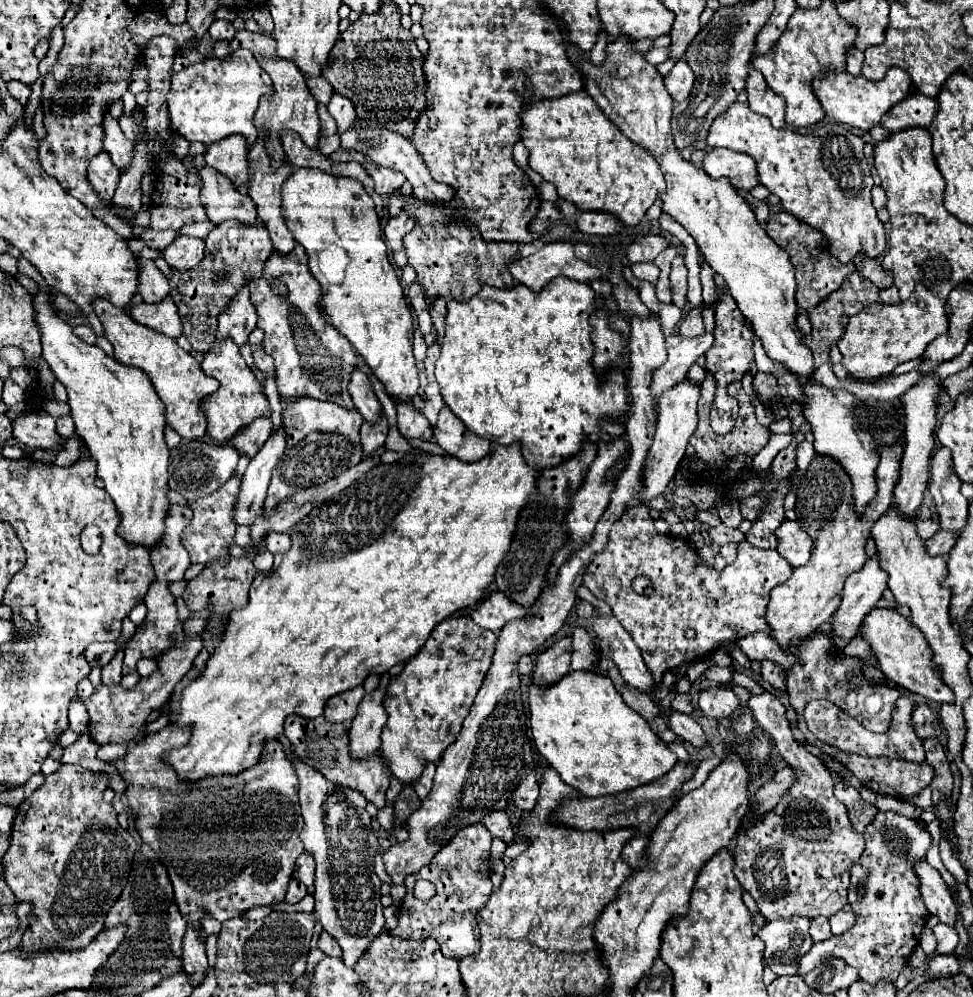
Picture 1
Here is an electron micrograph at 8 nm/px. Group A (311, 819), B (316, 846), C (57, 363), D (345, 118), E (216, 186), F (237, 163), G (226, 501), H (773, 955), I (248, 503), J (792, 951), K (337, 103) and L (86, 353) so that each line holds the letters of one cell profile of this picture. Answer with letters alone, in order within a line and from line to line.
A B
C L
D K
E
F
G
H J
I

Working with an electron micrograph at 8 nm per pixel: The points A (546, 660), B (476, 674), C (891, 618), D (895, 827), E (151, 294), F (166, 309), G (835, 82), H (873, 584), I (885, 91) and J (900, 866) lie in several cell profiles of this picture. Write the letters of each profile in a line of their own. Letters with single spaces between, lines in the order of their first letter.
A
B
C
D J
E
F
G I
H

